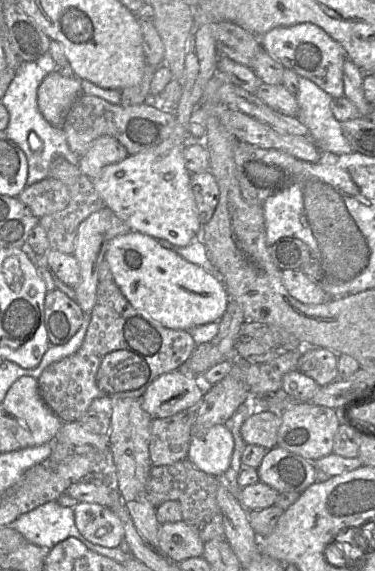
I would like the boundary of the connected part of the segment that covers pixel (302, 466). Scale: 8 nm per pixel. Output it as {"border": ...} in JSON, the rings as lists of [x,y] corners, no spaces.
{"border":[[[279,446],[267,451],[257,471],[259,481],[279,493],[302,493],[316,481],[315,466],[310,461]]]}

